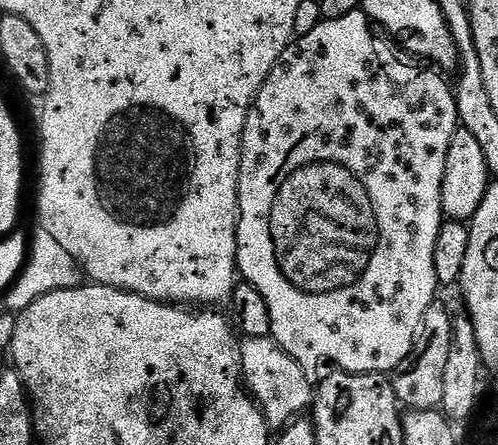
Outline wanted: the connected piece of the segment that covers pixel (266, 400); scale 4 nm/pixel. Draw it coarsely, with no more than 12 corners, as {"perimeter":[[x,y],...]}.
{"perimeter":[[273,338],[241,340],[250,398],[271,428],[311,406],[311,376]]}

